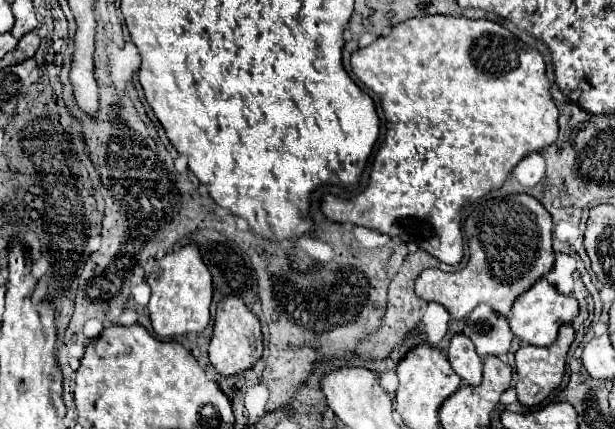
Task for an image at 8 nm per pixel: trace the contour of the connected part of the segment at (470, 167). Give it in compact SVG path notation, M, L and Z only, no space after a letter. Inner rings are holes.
M419 16L419 18L411 18L405 20L401 24L397 24L393 28L393 32L385 38L377 38L373 44L369 44L367 48L357 50L351 56L351 68L355 72L355 76L367 86L371 88L381 100L383 100L383 112L387 118L387 132L385 132L385 140L373 160L371 166L371 180L369 186L357 194L355 198L343 200L337 196L325 196L323 198L323 214L333 220L333 222L349 222L355 226L365 226L365 228L373 228L379 230L391 238L399 238L403 242L419 242L419 248L427 250L431 256L435 256L437 260L457 266L463 258L463 236L461 236L461 208L471 202L477 200L481 196L485 196L491 190L499 190L503 186L503 182L507 180L507 176L513 172L513 168L519 164L519 160L523 160L527 154L531 152L541 152L547 146L551 146L557 140L559 134L559 110L553 104L551 98L551 84L545 76L545 62L543 56L539 54L537 48L525 44L521 38L517 38L513 32L509 32L507 28L503 28L497 22L491 20L469 20L463 16ZM481 92L485 92L485 108L481 108Z

